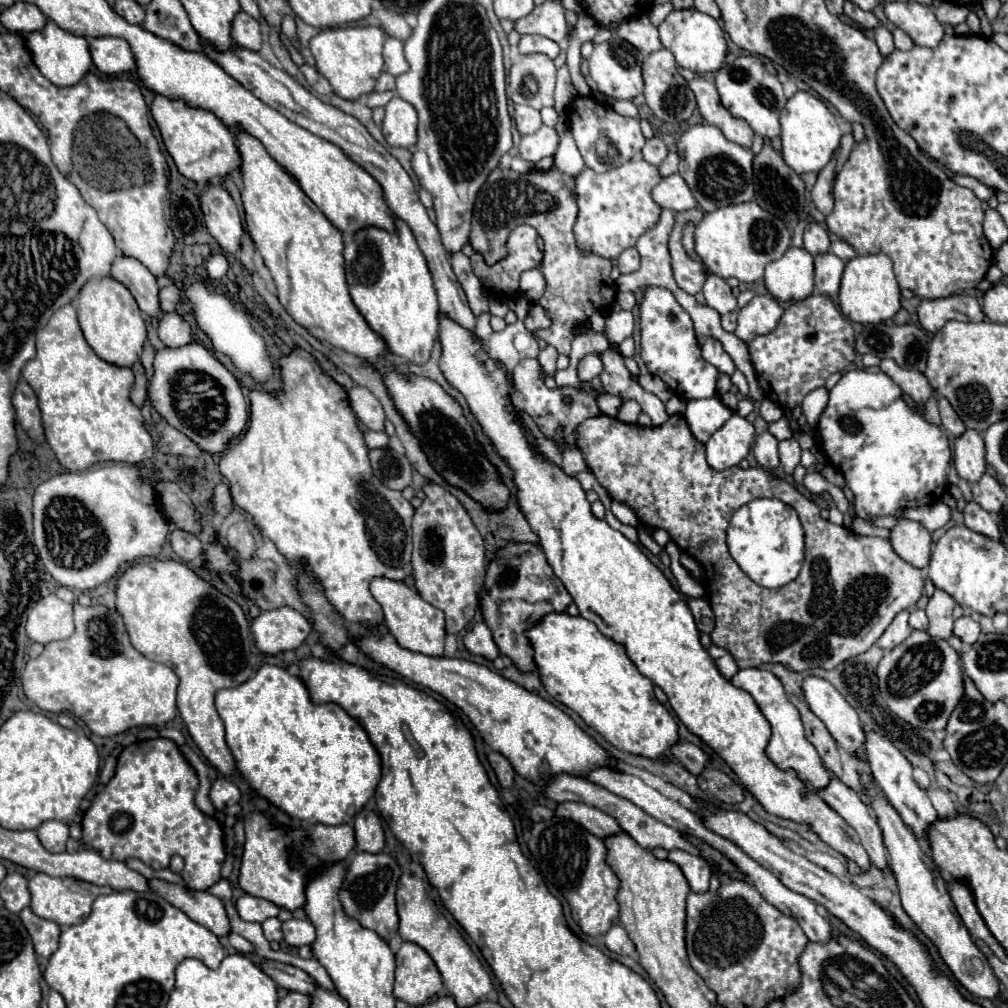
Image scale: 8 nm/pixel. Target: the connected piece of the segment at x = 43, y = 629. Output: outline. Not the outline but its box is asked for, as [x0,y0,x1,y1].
[26,594,72,644]

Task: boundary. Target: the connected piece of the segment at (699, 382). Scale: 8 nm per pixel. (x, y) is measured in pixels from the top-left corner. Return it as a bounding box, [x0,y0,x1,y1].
[640,286,720,400]

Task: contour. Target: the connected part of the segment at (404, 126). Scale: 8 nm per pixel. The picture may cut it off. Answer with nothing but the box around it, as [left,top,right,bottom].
[382,96,418,148]

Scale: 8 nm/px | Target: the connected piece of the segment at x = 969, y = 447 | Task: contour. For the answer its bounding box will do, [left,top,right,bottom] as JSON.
[954,430,986,484]

